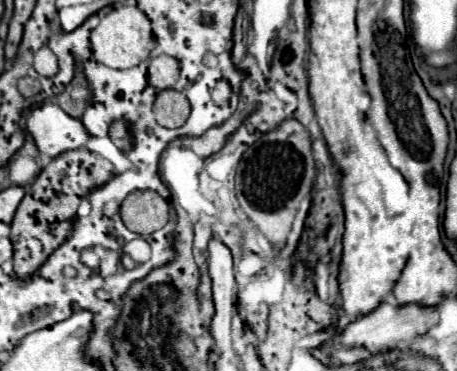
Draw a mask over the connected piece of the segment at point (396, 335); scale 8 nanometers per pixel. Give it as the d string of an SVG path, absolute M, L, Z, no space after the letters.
M393 292L383 298L383 304L375 312L353 320L345 328L343 326L337 328L335 342L343 344L345 348L365 348L365 350L377 354L377 352L389 350L397 342L411 342L413 338L423 334L429 326L433 326L439 320L439 314L437 314L439 308L419 308L417 304L409 304L403 308L391 305L398 305Z

